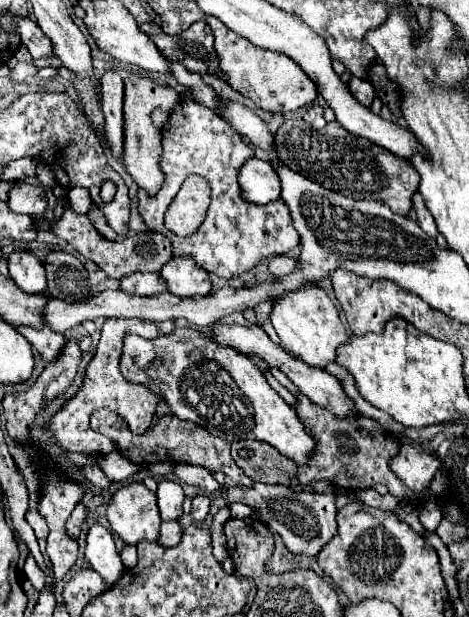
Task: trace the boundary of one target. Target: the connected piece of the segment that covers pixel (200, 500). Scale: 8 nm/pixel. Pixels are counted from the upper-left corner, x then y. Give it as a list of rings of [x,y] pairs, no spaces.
[[[197,494],[193,498],[193,512],[191,512],[191,516],[201,522],[207,514],[209,514],[209,496],[207,494]]]

